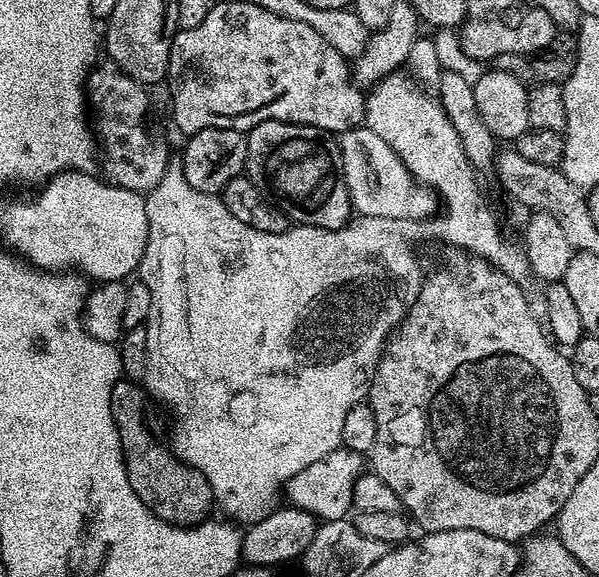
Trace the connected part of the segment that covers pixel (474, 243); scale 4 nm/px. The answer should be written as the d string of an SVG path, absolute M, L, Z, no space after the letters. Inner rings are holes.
M434 121L421 125L418 129L418 169L410 169L410 173L421 184L436 190L444 206L441 215L423 222L358 215L347 221L341 229L325 230L315 225L295 224L293 227L287 227L283 233L256 231L256 227L248 227L248 223L240 223L240 219L236 219L236 215L232 215L232 211L224 207L221 196L196 191L196 187L192 187L188 179L184 179L182 158L178 155L171 156L168 167L164 171L164 179L160 179L158 186L145 194L148 243L144 247L142 256L140 280L152 295L152 307L144 322L148 335L148 367L144 388L155 402L163 401L174 412L174 441L172 440L174 454L184 464L200 471L204 479L208 479L217 508L222 508L227 513L223 513L227 518L238 523L243 523L242 521L253 523L273 513L276 508L274 500L277 499L278 493L280 497L286 482L292 479L292 475L304 471L308 463L316 463L316 459L324 459L324 455L328 455L342 445L342 432L344 421L348 419L348 411L352 411L352 407L363 404L367 400L370 383L374 380L374 370L378 367L388 338L406 318L406 312L414 306L416 299L422 293L424 273L421 273L421 263L414 261L410 266L406 266L414 257L414 249L410 245L416 244L427 233L438 241L459 245L462 248L459 250L483 257L490 264L495 265L501 273L508 274L513 281L522 283L525 282L525 277L528 277L526 254L519 246L517 249L516 246L505 241L498 227L498 217L490 210L490 205L486 202L477 179L474 178L477 177L476 170L466 162L462 144L455 130L446 133L446 129L434 127ZM390 237L403 237L410 245L397 245L396 242L390 241Z

